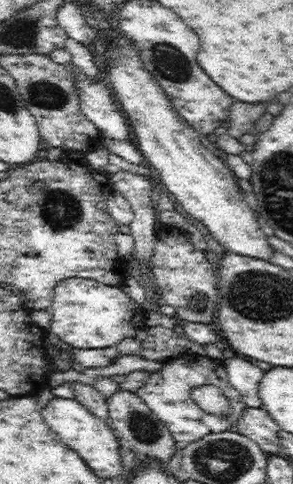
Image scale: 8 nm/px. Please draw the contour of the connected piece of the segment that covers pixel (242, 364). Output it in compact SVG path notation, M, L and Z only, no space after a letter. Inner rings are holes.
M240 357L228 358L224 362L228 381L240 394L242 403L246 407L262 408L258 386L266 369L260 369Z

